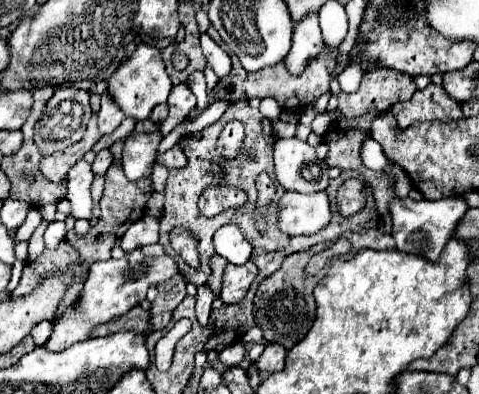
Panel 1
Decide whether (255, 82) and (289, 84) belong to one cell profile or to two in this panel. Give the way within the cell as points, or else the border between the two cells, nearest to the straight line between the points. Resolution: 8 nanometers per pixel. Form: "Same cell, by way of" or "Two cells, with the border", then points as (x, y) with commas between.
Same cell, by way of (272, 83)

